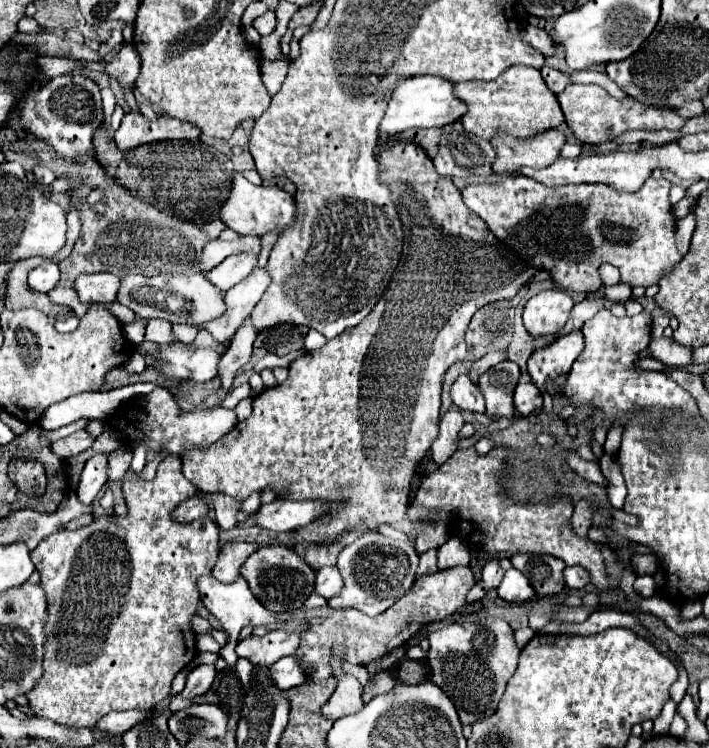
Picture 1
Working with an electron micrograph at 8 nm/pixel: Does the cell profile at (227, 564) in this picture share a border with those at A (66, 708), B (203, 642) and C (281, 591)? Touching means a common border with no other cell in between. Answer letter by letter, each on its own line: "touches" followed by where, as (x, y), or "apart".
A: touches (216, 559)
B: apart
C: touches (247, 558)

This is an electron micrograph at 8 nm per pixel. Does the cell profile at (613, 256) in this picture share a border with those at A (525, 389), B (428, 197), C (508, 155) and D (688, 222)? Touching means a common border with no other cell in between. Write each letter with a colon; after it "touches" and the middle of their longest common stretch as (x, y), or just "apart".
A: apart
B: touches (495, 236)
C: touches (508, 173)
D: touches (676, 241)

